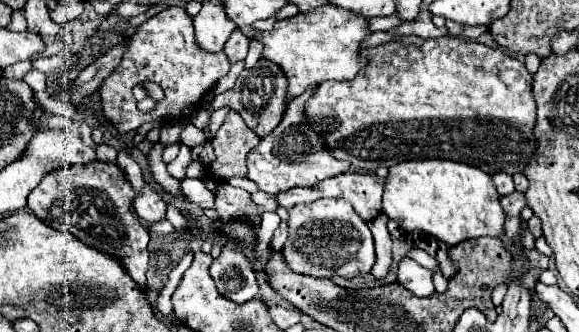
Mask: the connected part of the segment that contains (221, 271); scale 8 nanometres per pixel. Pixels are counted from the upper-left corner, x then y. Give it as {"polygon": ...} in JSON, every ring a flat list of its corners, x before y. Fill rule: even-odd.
{"polygon":[[224,249,210,267,210,275,216,281,216,287,222,297,246,303,258,295,258,283,252,271,250,261,242,251]]}

